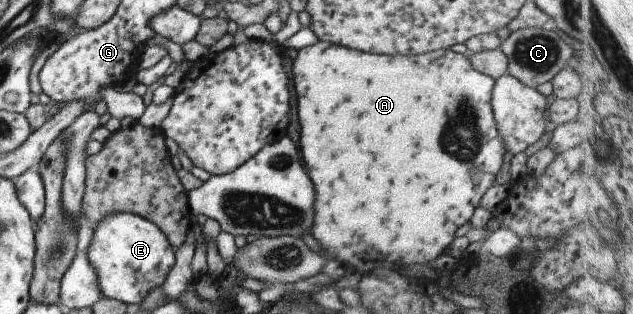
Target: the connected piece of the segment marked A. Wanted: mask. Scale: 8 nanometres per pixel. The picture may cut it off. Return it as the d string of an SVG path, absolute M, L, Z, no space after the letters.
M317 41L297 50L292 60L291 74L297 101L296 114L301 126L298 131L301 160L315 186L313 210L317 228L313 228L311 234L325 250L331 250L327 252L331 258L341 258L341 266L349 266L349 270L369 275L369 272L379 267L393 270L393 266L409 266L409 262L427 263L427 260L432 260L448 250L455 230L469 220L485 190L494 185L495 174L501 166L501 156L505 152L491 110L490 92L495 79L479 74L469 64L467 55L468 53L458 54L445 49L418 55L371 56L367 52L355 52L327 41Z

